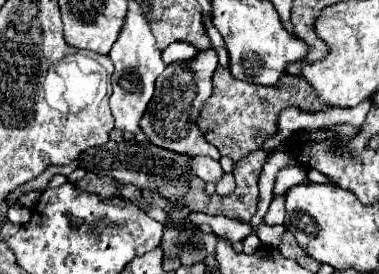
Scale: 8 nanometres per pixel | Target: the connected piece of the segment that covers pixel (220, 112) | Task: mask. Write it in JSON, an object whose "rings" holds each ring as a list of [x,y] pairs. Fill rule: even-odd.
{"rings":[[[218,66],[214,72],[214,92],[206,100],[196,124],[206,140],[214,144],[222,156],[238,162],[240,158],[258,150],[268,136],[276,134],[276,118],[280,110],[288,106],[296,106],[306,112],[322,110],[322,102],[300,76],[284,76],[284,82],[278,82],[276,86],[256,86],[236,80],[228,68]]]}

